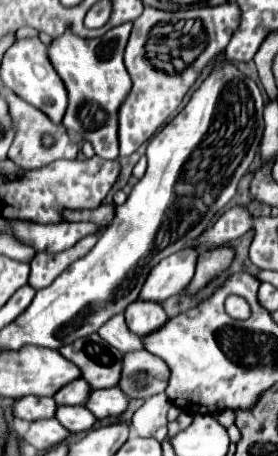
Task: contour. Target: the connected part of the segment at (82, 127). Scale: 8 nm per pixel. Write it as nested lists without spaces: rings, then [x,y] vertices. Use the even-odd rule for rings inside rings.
[[[124,22],[94,40],[82,40],[72,32],[64,32],[62,38],[56,38],[48,48],[50,62],[68,90],[68,110],[62,124],[74,136],[88,140],[94,146],[96,156],[104,160],[118,158],[118,114],[132,88],[130,74],[124,66],[124,48],[130,30],[132,22]]]

